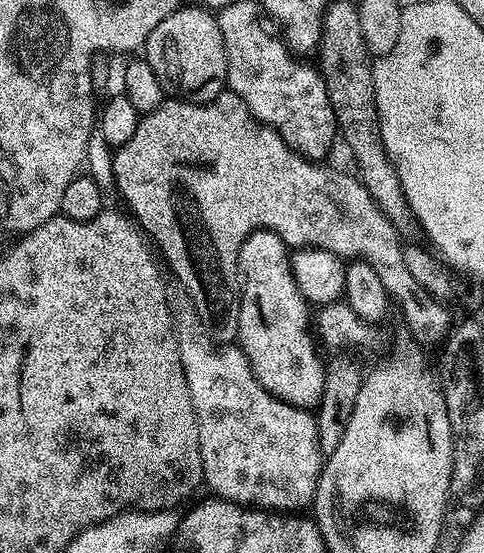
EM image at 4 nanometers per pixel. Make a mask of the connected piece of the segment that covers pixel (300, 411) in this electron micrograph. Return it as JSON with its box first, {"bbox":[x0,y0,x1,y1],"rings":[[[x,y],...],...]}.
{"bbox":[167,287,324,512],"rings":[[[175,287],[167,291],[167,298],[170,300],[170,311],[173,316],[174,334],[178,340],[178,351],[180,352],[181,366],[185,370],[185,378],[189,380],[189,394],[192,396],[194,410],[197,412],[198,435],[200,436],[200,450],[203,481],[205,485],[210,486],[217,497],[223,498],[229,502],[236,502],[247,508],[261,508],[267,512],[302,512],[302,510],[311,505],[314,501],[314,493],[318,487],[318,477],[322,474],[324,465],[324,455],[318,449],[318,419],[309,409],[301,406],[293,406],[285,402],[283,398],[271,394],[270,391],[258,383],[258,377],[248,364],[240,346],[235,343],[219,343],[211,337],[209,330],[202,325],[199,314],[196,312],[195,304],[192,298],[188,296],[187,290],[182,287]]]}

